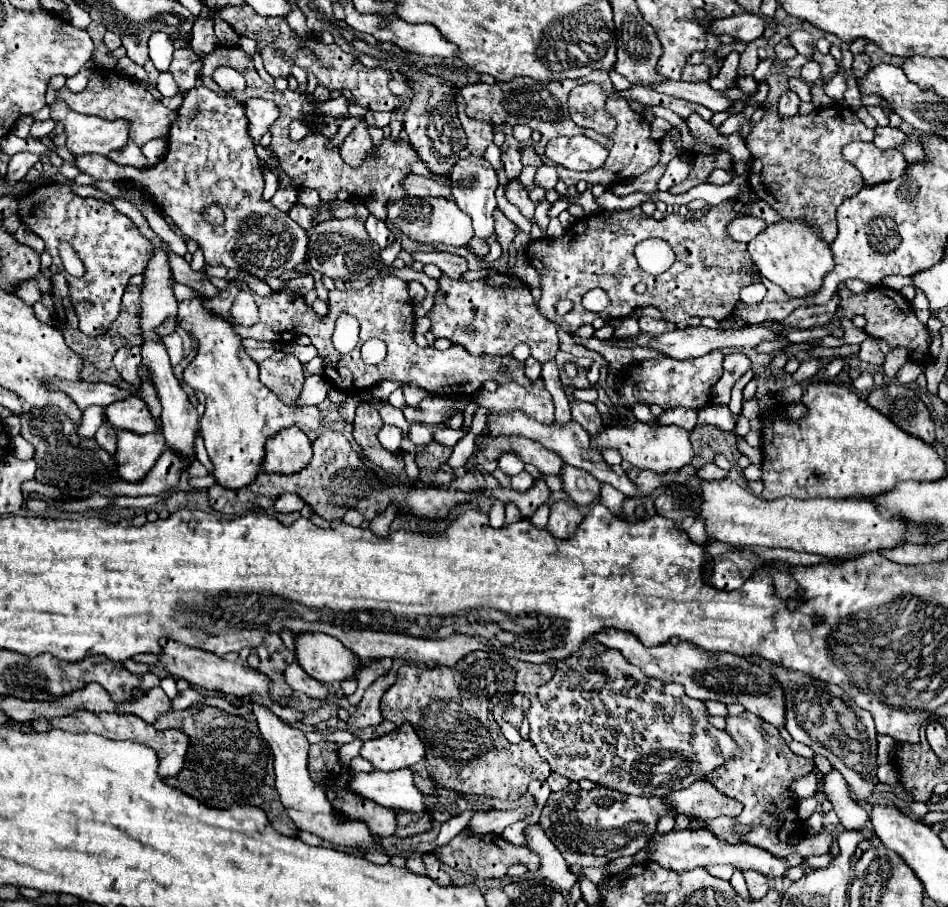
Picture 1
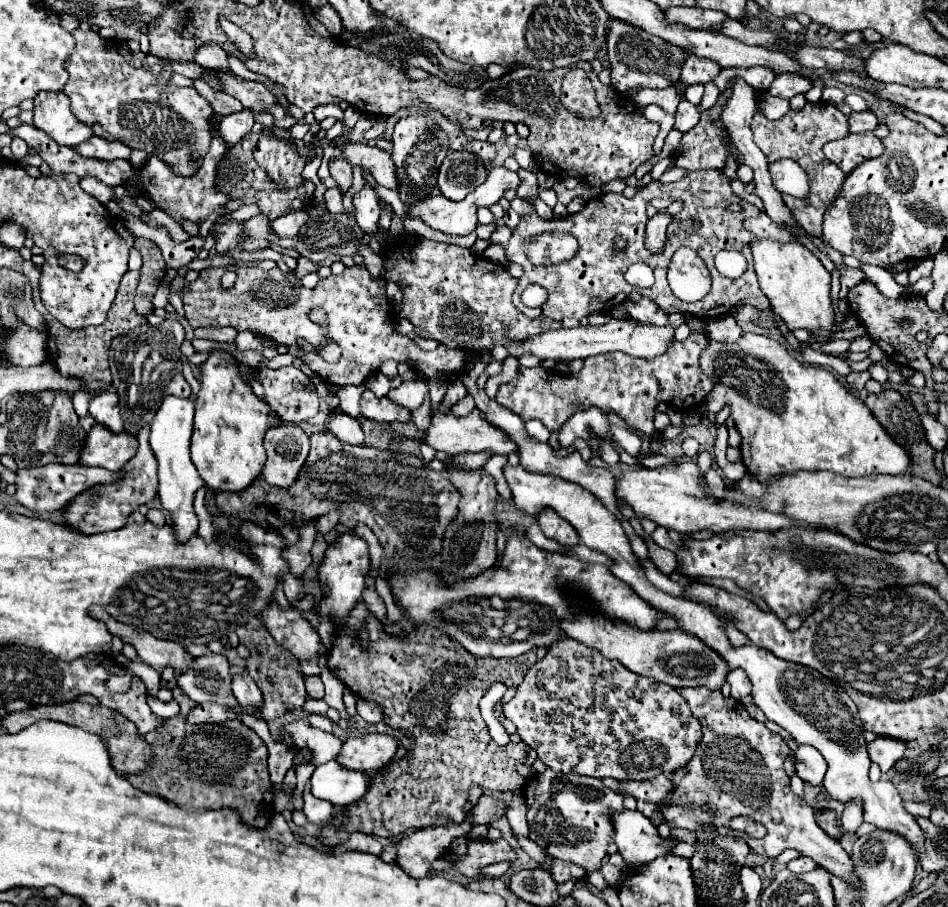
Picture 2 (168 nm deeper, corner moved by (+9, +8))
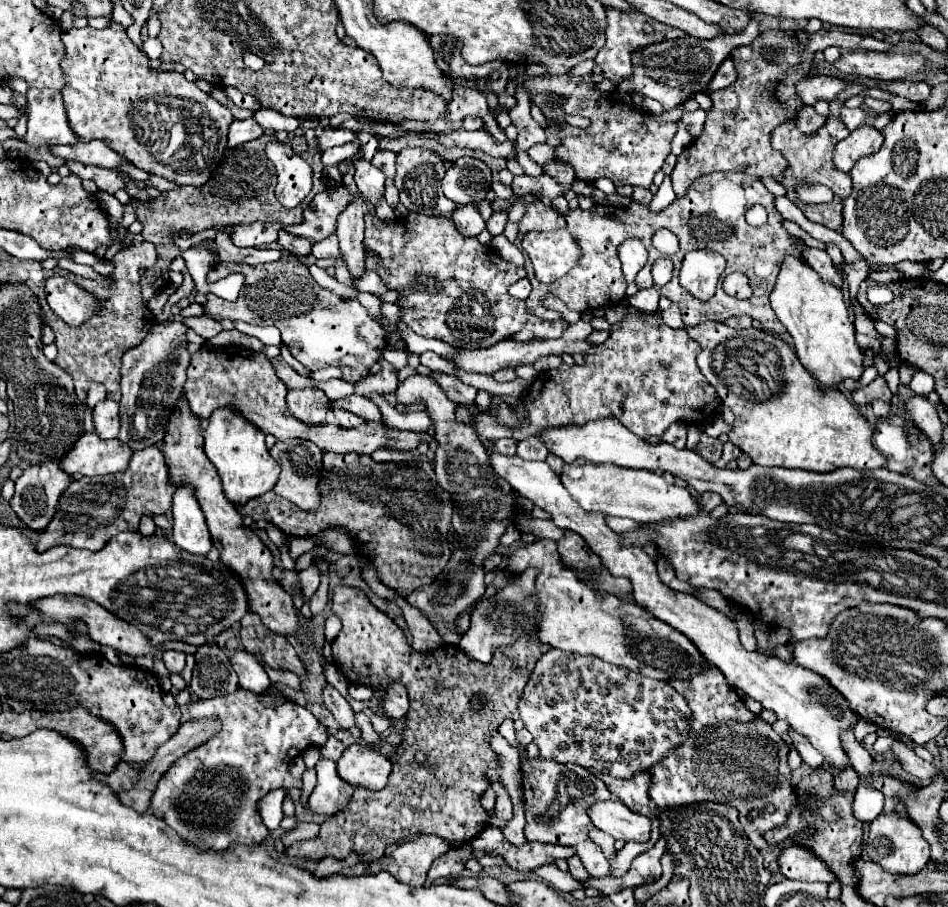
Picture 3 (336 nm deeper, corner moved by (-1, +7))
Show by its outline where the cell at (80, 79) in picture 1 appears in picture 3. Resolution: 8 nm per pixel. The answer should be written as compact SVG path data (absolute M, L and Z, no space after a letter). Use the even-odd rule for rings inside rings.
M32 87L26 93L26 101L28 133L23 137L24 142L39 148L42 145L72 145L78 141L66 123L60 91Z

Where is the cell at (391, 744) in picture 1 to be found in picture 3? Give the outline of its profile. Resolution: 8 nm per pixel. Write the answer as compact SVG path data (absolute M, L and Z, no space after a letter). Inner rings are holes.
M354 743L344 749L342 757L336 763L336 769L340 779L350 783L352 787L380 791L382 787L386 787L392 763L368 745Z

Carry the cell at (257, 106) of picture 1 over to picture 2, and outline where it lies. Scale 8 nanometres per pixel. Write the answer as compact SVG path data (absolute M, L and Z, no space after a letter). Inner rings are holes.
M242 108L240 112L220 118L220 136L224 136L228 144L236 144L252 130L252 126L254 126L254 114L248 108Z

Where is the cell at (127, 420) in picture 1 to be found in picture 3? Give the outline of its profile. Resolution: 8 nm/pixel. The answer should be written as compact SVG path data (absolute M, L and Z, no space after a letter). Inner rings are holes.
M106 399L98 403L92 411L94 431L102 439L114 439L120 431L120 417L118 417L118 403L112 399Z

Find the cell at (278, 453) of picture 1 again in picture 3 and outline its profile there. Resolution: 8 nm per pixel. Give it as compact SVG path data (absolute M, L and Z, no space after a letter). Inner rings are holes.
M278 441L270 449L270 455L282 467L282 473L274 487L274 493L288 499L302 511L318 509L320 507L318 483L320 483L320 473L322 473L322 451L310 441Z

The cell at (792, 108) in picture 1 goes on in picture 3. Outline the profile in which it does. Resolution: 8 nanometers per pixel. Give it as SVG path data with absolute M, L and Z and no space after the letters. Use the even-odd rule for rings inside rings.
M808 77L808 81L802 81L802 85L796 87L800 99L806 105L814 105L818 101L828 101L832 103L838 99L838 95L850 85L850 79L842 77Z

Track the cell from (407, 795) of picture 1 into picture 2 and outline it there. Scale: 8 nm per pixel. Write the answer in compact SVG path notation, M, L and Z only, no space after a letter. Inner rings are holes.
M332 760L314 770L310 780L310 792L316 798L328 800L336 806L350 806L352 802L364 798L370 784L372 784L370 772L348 770L336 760Z

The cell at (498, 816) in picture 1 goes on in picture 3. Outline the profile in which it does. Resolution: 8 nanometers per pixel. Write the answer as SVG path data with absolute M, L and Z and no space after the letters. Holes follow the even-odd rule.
M420 835L414 841L406 841L406 843L398 845L390 853L390 861L388 861L388 855L372 861L364 869L364 873L388 871L390 875L394 875L396 881L400 881L404 885L420 887L426 881L426 873L428 873L432 861L438 859L440 855L444 855L448 849L450 849L450 845L446 841L442 841L442 837Z

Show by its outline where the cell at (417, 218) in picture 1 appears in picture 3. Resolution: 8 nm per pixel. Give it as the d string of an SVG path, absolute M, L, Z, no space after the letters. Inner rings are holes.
M462 205L462 207L458 207L450 215L450 219L456 223L458 231L462 235L466 235L466 237L476 237L476 235L480 235L486 229L486 221L480 217L480 213L476 211L474 205L466 205L466 207Z

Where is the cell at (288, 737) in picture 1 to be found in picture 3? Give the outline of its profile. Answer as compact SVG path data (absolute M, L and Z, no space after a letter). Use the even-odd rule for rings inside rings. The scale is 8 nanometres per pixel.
M238 649L234 651L236 655L230 655L230 663L232 663L232 669L236 671L238 679L240 679L240 685L244 689L250 689L254 693L262 693L270 687L270 679L264 671L264 667L258 663L258 659L254 655L248 655L246 651Z

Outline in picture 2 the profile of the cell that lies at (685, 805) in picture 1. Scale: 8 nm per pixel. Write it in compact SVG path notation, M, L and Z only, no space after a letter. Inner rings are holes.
M656 776L652 780L644 780L640 784L622 782L622 792L636 798L638 810L644 816L652 816L652 812L662 810L666 806L666 800L668 800L668 796L672 796L674 788L672 788L670 778Z

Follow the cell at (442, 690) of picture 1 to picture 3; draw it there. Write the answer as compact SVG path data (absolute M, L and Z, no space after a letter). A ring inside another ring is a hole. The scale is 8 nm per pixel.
M338 585L332 593L332 611L340 617L342 629L338 637L332 641L332 653L334 663L344 673L346 679L352 683L368 683L372 687L388 687L390 681L402 681L408 689L410 699L410 711L404 727L404 741L396 747L396 757L392 757L392 773L388 779L388 785L380 791L370 789L358 789L354 791L350 803L336 813L334 817L328 817L320 825L320 835L308 841L298 841L286 849L288 857L300 857L308 861L320 861L324 857L334 857L344 861L350 853L356 853L360 861L372 861L384 855L386 845L402 843L408 839L408 835L438 835L450 843L450 847L458 849L466 841L474 839L478 833L482 833L490 824L490 816L480 803L484 791L488 789L488 777L484 771L496 769L498 759L496 753L490 749L490 737L492 731L504 721L504 719L518 719L518 701L522 695L522 689L532 673L532 667L520 665L514 661L502 661L502 663L490 663L484 665L480 661L470 659L466 653L460 651L460 647L454 645L440 645L434 651L416 653L408 643L404 633L398 629L398 625L382 611L378 611L364 591ZM514 665L520 669L516 671ZM474 693L484 693L488 701L484 703L484 709L472 709L470 697ZM416 751L424 751L426 761L424 765L418 765L414 759Z

